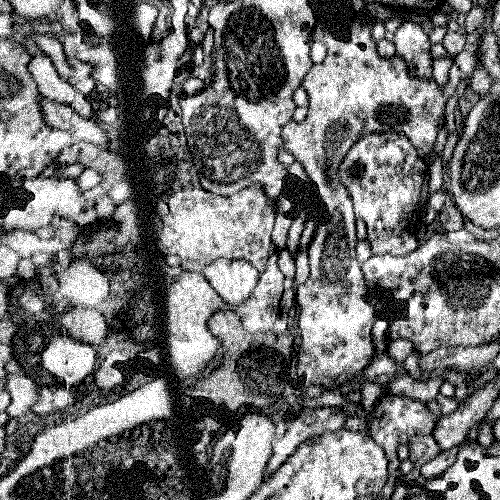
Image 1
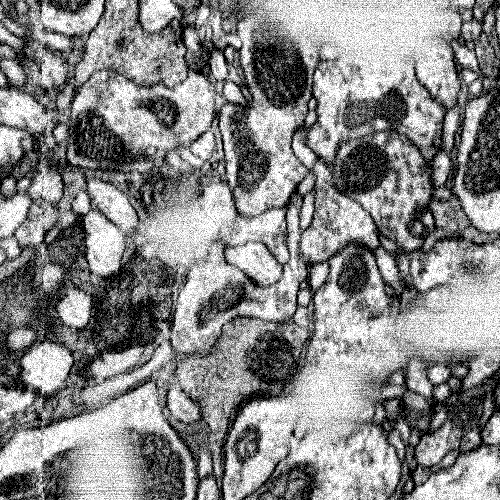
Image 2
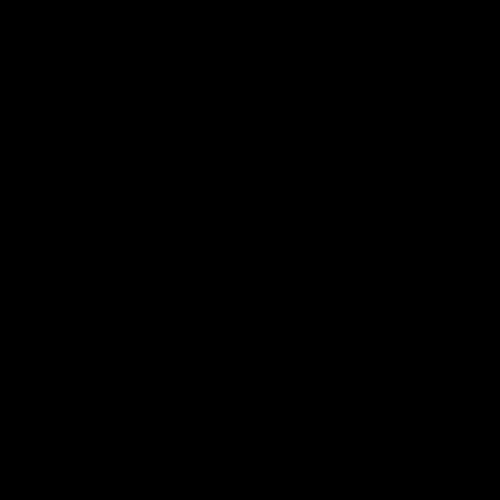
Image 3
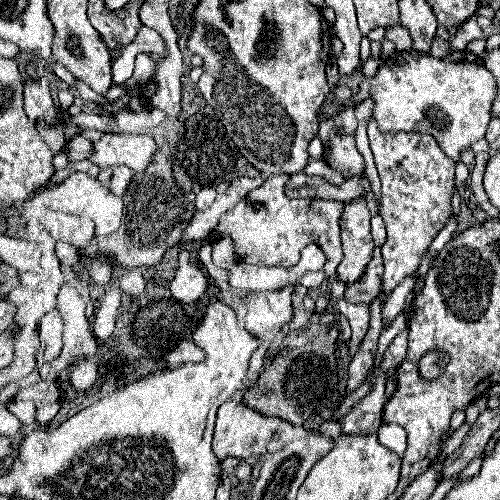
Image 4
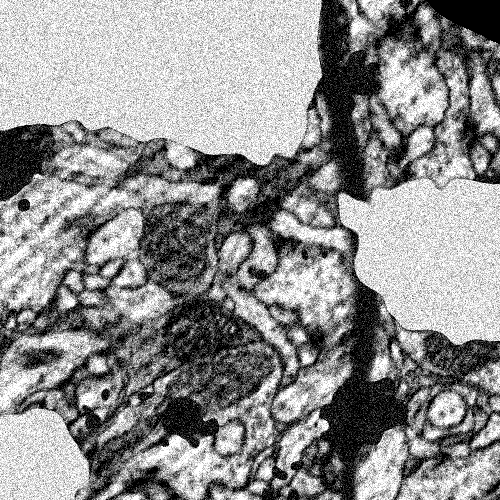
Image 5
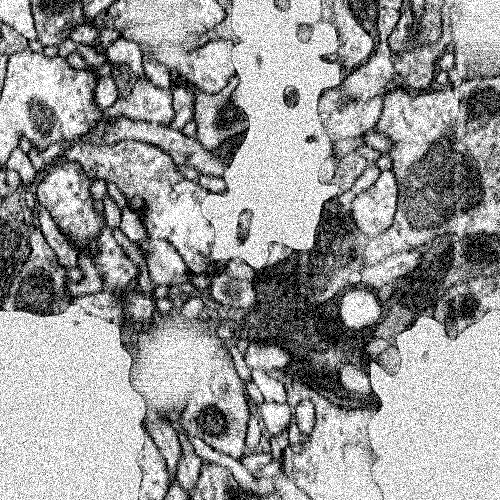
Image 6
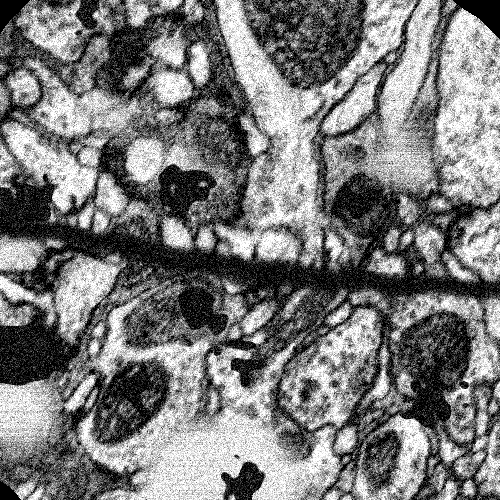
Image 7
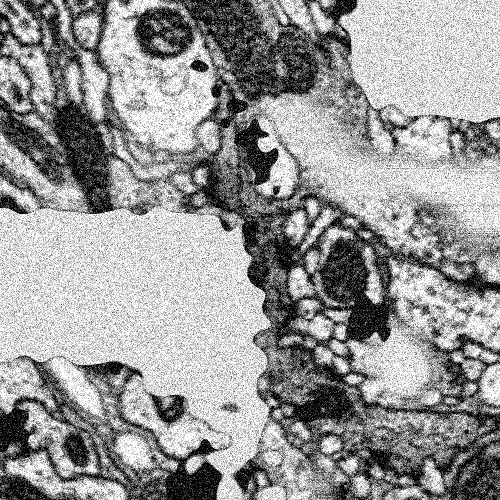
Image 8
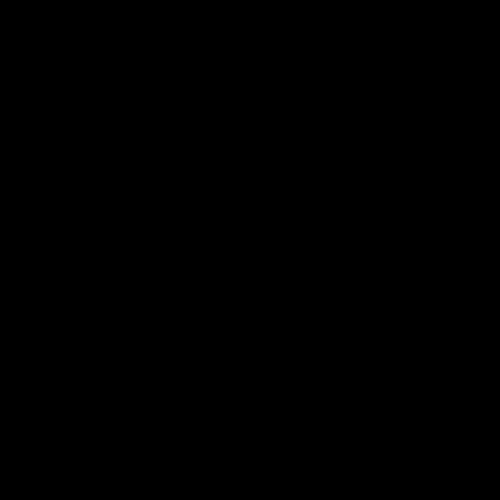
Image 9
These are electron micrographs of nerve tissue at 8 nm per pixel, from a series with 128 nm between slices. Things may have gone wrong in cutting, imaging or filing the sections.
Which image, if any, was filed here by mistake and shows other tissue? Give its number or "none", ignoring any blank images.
8

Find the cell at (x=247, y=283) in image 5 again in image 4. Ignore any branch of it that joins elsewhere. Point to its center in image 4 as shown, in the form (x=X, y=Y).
(x=224, y=257)

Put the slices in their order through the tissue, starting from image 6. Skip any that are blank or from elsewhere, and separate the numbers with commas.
6, 5, 4, 7, 1, 2

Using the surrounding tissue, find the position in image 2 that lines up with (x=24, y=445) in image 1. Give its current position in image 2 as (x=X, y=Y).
(x=0, y=449)

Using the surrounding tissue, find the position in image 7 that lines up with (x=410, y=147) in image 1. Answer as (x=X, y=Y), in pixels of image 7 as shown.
(x=314, y=419)

